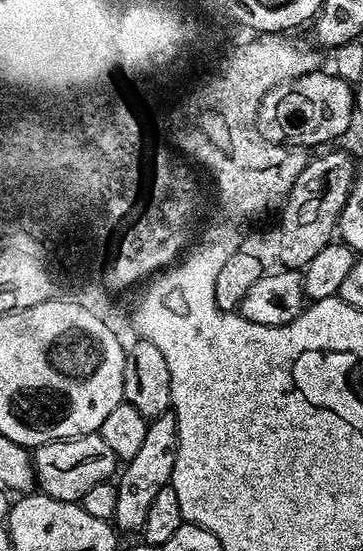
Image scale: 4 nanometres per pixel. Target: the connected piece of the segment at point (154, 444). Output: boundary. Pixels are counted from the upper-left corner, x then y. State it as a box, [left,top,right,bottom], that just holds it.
[113,412,178,530]

